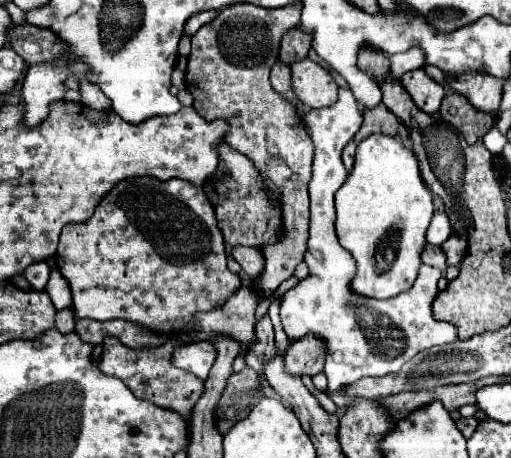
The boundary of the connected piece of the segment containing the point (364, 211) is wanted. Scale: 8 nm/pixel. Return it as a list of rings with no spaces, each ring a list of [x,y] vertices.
[[[370,136],[358,144],[354,168],[344,182],[344,186],[336,192],[336,234],[340,244],[354,256],[356,274],[350,280],[352,292],[368,298],[394,298],[406,292],[416,276],[420,266],[420,254],[426,244],[426,230],[432,220],[432,194],[420,178],[418,160],[414,152],[394,136]]]

